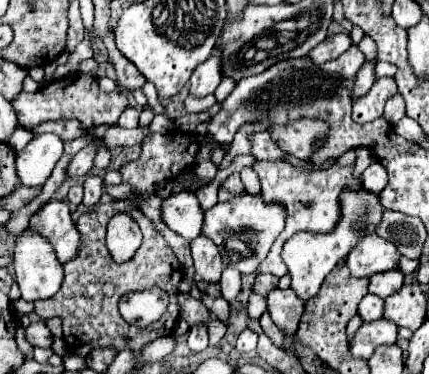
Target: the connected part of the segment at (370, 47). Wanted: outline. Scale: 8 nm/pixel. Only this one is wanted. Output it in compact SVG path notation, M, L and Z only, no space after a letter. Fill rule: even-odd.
M364 34L358 48L364 54L366 61L376 61L377 46L369 35Z

